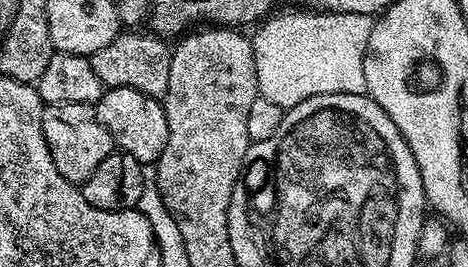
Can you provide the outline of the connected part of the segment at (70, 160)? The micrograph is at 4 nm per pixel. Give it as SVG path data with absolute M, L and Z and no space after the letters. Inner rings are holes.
M49 103L42 111L42 127L52 160L56 168L60 168L60 176L75 184L86 182L88 176L96 172L100 160L104 160L115 149L108 128L100 124L93 106Z

